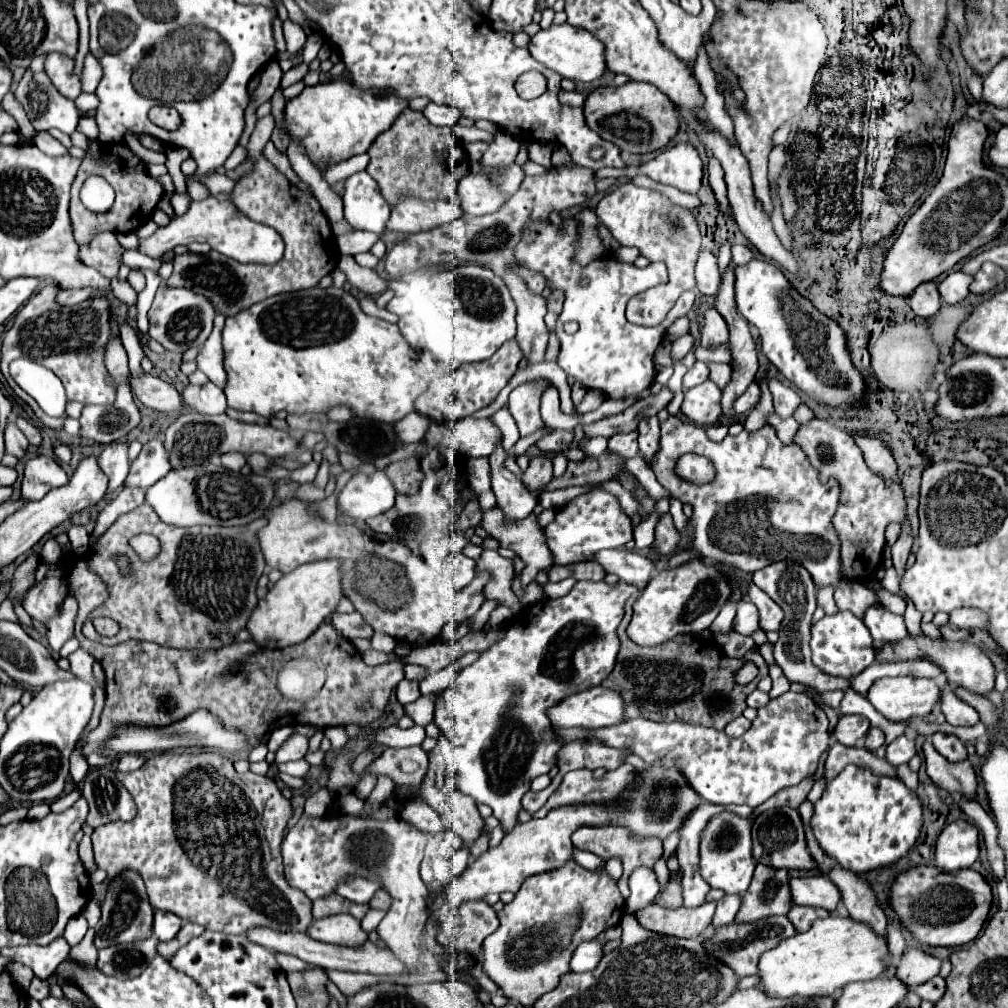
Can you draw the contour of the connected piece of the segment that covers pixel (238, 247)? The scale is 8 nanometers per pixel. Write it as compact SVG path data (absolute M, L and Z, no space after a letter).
M213 196L191 202L189 210L183 216L173 218L167 226L159 228L151 238L139 240L139 252L161 258L165 252L173 250L175 246L187 246L191 242L207 242L213 250L237 260L237 262L251 262L251 264L275 264L281 260L283 250L281 250L281 236L259 222L249 220L245 214L237 210L237 206L229 200L217 200Z

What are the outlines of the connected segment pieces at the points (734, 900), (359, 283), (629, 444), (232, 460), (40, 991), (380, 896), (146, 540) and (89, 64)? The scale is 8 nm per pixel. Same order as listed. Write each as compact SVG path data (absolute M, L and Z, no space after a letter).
M725 894L717 902L717 910L715 910L715 916L713 916L711 926L725 926L725 924L733 922L739 906L741 906L741 898L737 894Z
M341 256L337 268L341 272L345 272L345 276L347 276L347 280L349 280L351 286L359 288L367 296L377 296L377 294L381 294L381 292L387 290L387 282L375 270L359 266L353 260L353 256Z
M629 432L629 434L615 434L613 438L609 438L609 452L621 456L621 458L633 458L639 454L637 448L637 432Z
M227 452L221 456L221 464L229 470L241 470L245 466L245 458L243 454L237 454L237 452Z
M33 978L31 988L29 988L27 994L29 994L31 998L35 998L35 1000L43 1000L43 998L47 998L47 996L51 994L51 984L49 984L49 982L43 982L43 980L39 980L39 978Z
M377 890L377 894L371 898L369 906L371 906L371 908L379 908L379 910L389 910L391 902L393 902L393 900L389 898L389 892L387 892L387 890Z
M139 534L139 536L131 538L131 548L137 552L137 556L143 562L151 562L161 552L159 540L155 536L149 536L149 534Z
M87 54L85 58L85 68L83 68L83 92L95 92L99 82L103 78L103 68L101 68L101 62L93 56L93 54Z

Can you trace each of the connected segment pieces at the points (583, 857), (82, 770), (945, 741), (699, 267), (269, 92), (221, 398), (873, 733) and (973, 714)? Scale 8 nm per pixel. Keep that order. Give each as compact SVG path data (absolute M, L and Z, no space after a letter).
M575 850L575 852L577 852L575 860L583 868L587 868L587 870L603 870L605 868L605 860L603 858L599 858L599 856L591 854L591 852L585 852L585 850Z
M73 754L71 756L71 776L83 780L85 774L87 774L87 762L85 762L85 758L81 758L81 754Z
M935 734L933 736L933 746L937 748L939 754L943 754L949 762L959 762L967 758L967 750L963 742L957 736L947 736L947 734Z
M701 248L701 254L695 262L695 278L697 278L699 294L715 296L719 292L721 276L717 280L717 258L707 248Z
M271 60L267 66L265 66L265 70L261 72L261 84L259 84L259 88L255 90L255 94L251 96L251 102L249 102L249 106L247 106L247 110L245 110L245 132L243 132L243 136L241 136L241 146L245 146L247 142L249 142L249 136L251 136L251 132L253 132L253 128L255 128L255 122L257 122L257 116L255 116L255 110L263 104L263 102L269 102L271 100L271 96L275 94L275 90L279 88L279 82L281 82L281 78L283 78L283 70L279 68L279 62L277 60Z
M207 382L203 386L187 384L187 388L183 390L183 398L193 410L205 414L223 414L227 408L225 392L213 382Z
M871 728L869 734L865 736L865 748L867 750L877 750L883 746L883 732L879 728Z
M949 686L943 688L941 696L941 712L945 714L945 720L953 726L973 726L979 722L979 714L973 706L957 698Z

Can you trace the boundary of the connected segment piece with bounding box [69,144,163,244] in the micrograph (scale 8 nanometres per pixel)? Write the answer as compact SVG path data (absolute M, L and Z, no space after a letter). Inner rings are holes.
M109 144L109 146L103 145L102 157L108 160L106 165L98 165L91 162L89 158L89 152L85 156L85 160L81 162L79 172L77 172L77 178L73 182L73 188L71 188L71 222L73 222L73 232L75 232L75 240L79 244L87 244L91 240L91 236L95 232L101 232L101 230L111 230L111 232L133 232L137 230L141 224L145 224L149 218L151 218L151 212L155 210L157 202L161 200L163 196L163 188L155 182L155 178L151 178L147 174L147 168L143 164L143 160L139 160L126 144ZM93 174L99 174L103 176L107 182L113 187L115 191L115 201L113 207L109 212L104 214L94 214L89 212L81 200L79 200L79 190L81 190L83 183L89 176Z

